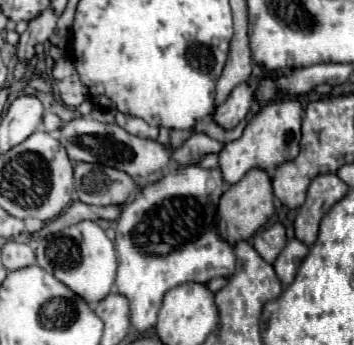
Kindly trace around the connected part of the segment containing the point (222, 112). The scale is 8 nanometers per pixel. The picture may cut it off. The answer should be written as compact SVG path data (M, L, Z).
M243 82L231 90L231 94L223 104L215 108L213 118L221 128L231 130L241 120L247 118L247 112L253 108L253 104L255 104L255 88L249 82Z

